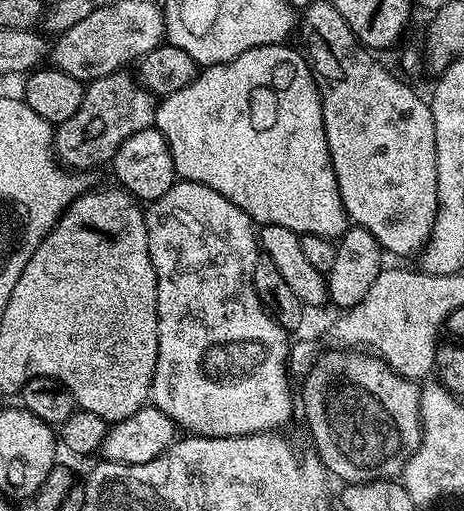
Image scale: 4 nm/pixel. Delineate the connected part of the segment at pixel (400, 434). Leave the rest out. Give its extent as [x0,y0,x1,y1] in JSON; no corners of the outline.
[299,351,422,485]

